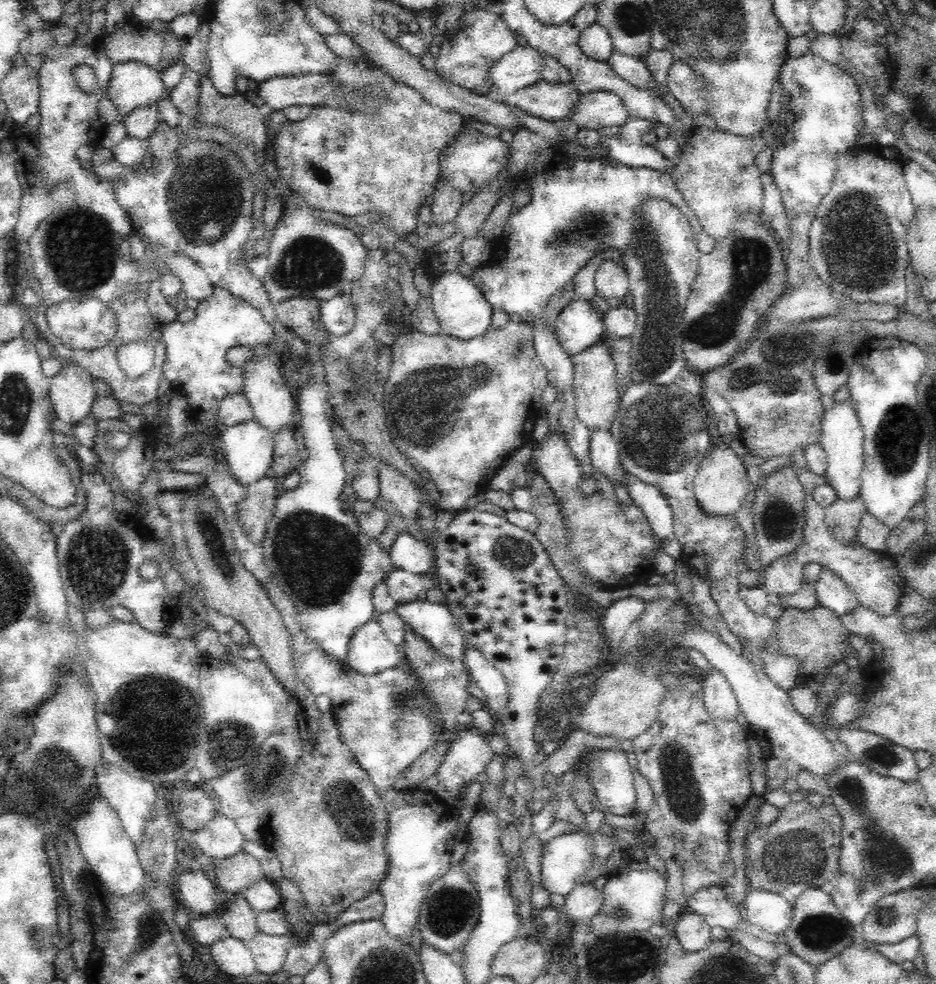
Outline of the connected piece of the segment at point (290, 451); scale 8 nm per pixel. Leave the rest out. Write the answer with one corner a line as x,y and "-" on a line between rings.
294,427
283,428
273,435
274,456
271,467
281,479
294,470
299,470
303,461
298,457
298,448
294,439

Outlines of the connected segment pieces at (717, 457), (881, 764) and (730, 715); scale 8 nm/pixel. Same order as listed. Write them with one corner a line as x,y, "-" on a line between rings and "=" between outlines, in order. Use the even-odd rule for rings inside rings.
725,438
719,445
712,446
706,458
700,462
693,480
693,491
698,504
702,510
714,516
734,514
738,511
751,487
742,457
730,449
728,438
=
837,730
839,741
847,746
850,756
866,768
902,782
914,782
920,772
914,761
914,751
894,744
887,738
866,730
=
710,666
703,683
703,701
712,719
736,719
739,706
731,684
716,668

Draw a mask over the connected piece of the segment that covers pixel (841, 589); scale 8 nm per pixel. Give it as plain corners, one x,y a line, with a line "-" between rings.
826,568
820,572
814,584
819,606
832,610
837,616
853,612
861,606
846,582

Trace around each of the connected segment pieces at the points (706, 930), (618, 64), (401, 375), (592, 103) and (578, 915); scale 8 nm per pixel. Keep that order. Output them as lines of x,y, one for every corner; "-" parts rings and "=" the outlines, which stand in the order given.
682,913
678,915
675,926
675,937
682,948
688,952
704,950
710,942
711,926
696,913
=
613,50
607,63
620,78
628,81
632,86
638,87
640,90
648,90
655,96
664,98
662,95
664,90
660,91
660,88
657,88
655,78
642,58
634,58
=
508,321
502,328
491,327
484,334
470,340
463,341
461,338
451,337
442,333
426,334
422,331
410,330
402,332
394,342
387,353
393,357
390,376
382,383
384,384
384,412
386,412
386,426
390,430
390,436
394,440
394,444
403,452
410,456
410,461
422,471
427,479
434,482
438,492
440,493
440,502
436,507
440,511
449,511
455,513
462,511
466,500
471,496
483,494
490,484
490,480
496,474
511,456
521,446
526,443
533,442
532,431
534,424
543,408
541,404
541,394
548,387
548,374
544,365
540,362
537,352
535,351
534,331
532,323
=
614,92
581,94
574,113
568,117
580,129
604,132
621,128
629,118
622,100
=
581,884
565,896
563,909
568,917
588,921
599,911
603,903
603,893
592,884

